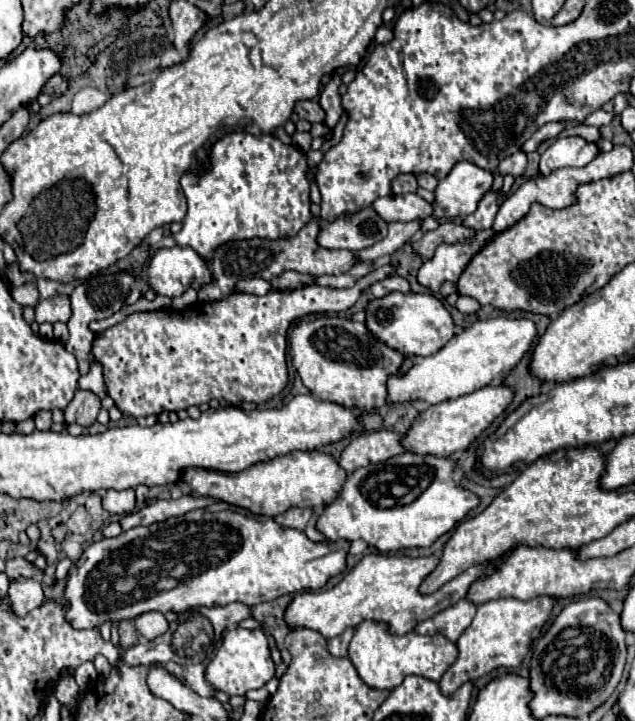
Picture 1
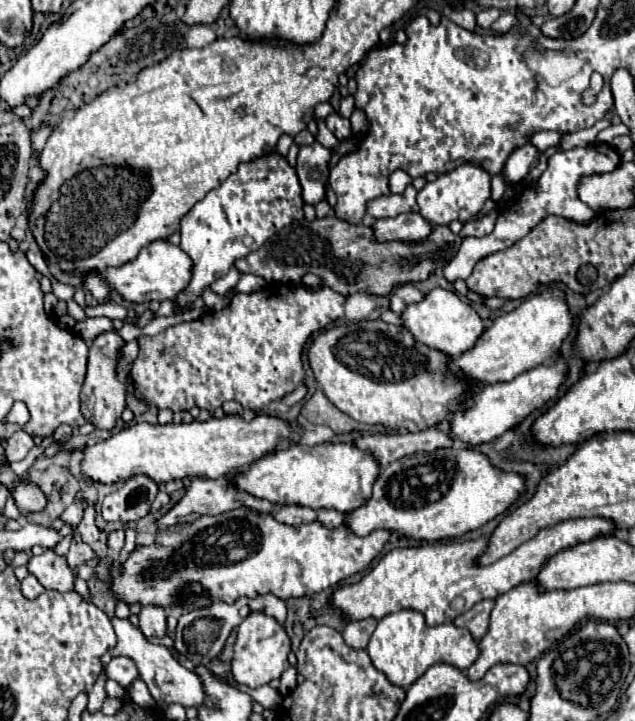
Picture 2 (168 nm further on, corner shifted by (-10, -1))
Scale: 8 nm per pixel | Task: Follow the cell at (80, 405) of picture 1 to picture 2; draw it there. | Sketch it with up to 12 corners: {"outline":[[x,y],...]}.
{"outline":[[99,334],[89,346],[81,414],[111,430],[125,410],[117,364],[125,340]]}

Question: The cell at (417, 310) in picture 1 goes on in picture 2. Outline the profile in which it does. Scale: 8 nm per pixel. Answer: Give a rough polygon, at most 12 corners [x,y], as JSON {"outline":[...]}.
{"outline":[[455,292],[407,306],[405,328],[451,356],[471,350],[485,320]]}

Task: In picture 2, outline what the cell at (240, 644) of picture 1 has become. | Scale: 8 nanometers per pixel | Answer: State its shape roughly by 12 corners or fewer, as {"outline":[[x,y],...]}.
{"outline":[[251,612],[237,628],[231,674],[257,688],[287,668],[291,638]]}

